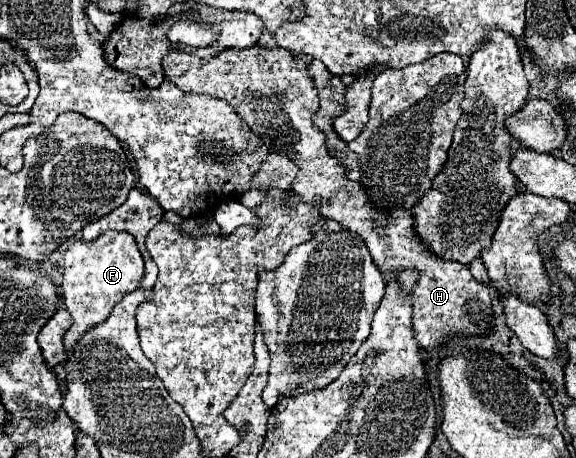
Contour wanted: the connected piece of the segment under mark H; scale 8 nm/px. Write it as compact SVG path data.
M245 48L245 50L223 50L219 56L201 60L197 56L191 56L187 52L171 50L163 58L163 70L165 78L171 80L175 86L179 86L185 92L203 92L213 94L215 98L227 100L233 110L251 126L251 130L265 142L269 152L283 154L299 168L297 178L293 180L293 190L301 194L301 198L321 198L317 206L323 217L335 220L344 229L357 232L363 238L367 250L373 256L373 262L379 266L381 274L389 274L391 270L409 270L415 268L419 272L417 286L413 286L413 334L415 342L421 350L425 350L429 356L437 356L439 348L445 346L455 336L487 336L493 330L493 298L489 294L487 286L481 286L471 276L469 268L459 266L459 262L445 262L425 250L425 246L419 242L419 238L413 232L413 216L409 210L379 210L371 204L369 194L359 182L351 182L347 178L347 168L343 162L339 162L335 156L329 154L325 144L325 134L313 124L313 114L319 110L319 96L317 90L313 90L313 82L309 82L305 74L305 62L299 58L293 58L289 50L283 48Z

